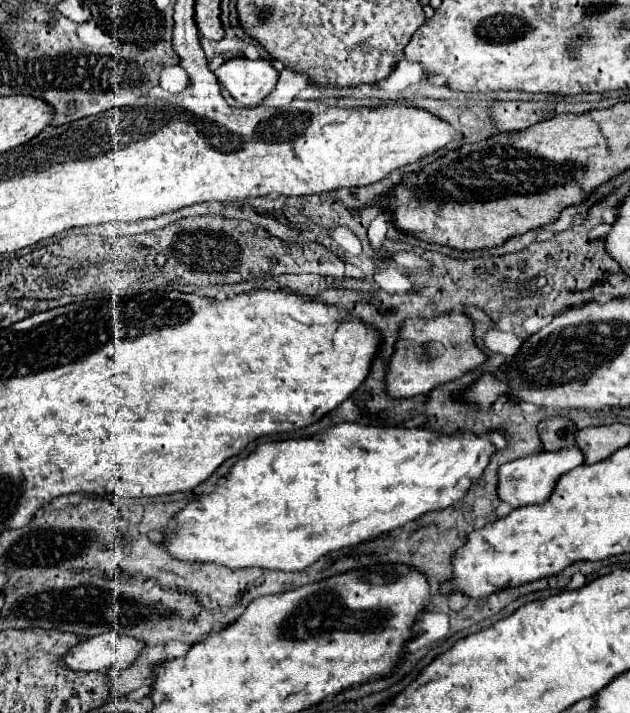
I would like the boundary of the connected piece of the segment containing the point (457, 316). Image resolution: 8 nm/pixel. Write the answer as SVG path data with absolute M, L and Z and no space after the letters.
M444 313L432 319L404 319L398 329L396 351L386 369L386 393L394 399L424 395L430 389L458 379L466 371L486 361L486 355L474 345L472 321L464 313Z

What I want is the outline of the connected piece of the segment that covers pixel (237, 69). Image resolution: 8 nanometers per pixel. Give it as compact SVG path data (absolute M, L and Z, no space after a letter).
M234 57L222 63L214 75L230 97L246 107L260 105L278 81L278 71L266 59L250 61L246 57Z

